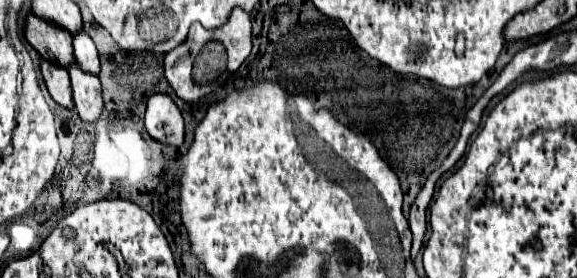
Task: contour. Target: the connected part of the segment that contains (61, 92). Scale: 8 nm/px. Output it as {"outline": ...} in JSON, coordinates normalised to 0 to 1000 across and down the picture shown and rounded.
{"outline":[[[71,209],[71,266],[75,288],[81,302],[85,338],[92,345],[92,360],[113,388],[127,388],[123,367],[123,309],[120,309],[120,266],[109,237],[88,230],[85,216]]]}

